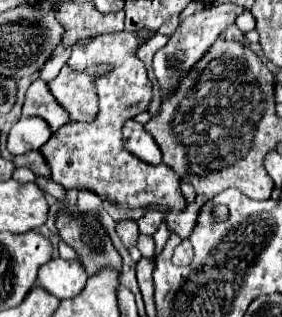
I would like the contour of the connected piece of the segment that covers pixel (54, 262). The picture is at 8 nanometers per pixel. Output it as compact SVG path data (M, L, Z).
M61 257L47 261L37 273L37 283L57 299L75 297L83 291L87 279L89 277L79 261L67 261Z

